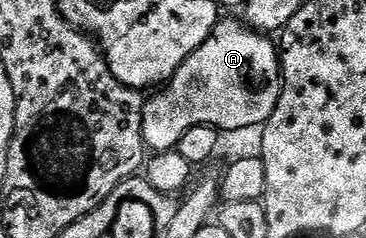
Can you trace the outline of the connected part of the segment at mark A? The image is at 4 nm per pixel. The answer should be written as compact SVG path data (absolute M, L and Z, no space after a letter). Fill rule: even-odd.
M223 17L169 82L145 99L142 135L147 147L154 152L173 150L193 126L216 126L222 132L265 126L276 112L282 91L280 50L266 38L265 33L250 29L245 21Z

